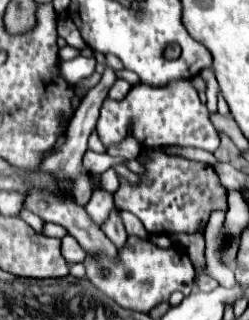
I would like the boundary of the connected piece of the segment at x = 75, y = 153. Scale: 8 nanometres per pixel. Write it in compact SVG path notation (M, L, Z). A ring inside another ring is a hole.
M106 67L100 83L86 93L84 101L82 101L80 107L76 109L74 119L70 121L70 127L68 127L68 131L66 131L66 141L48 157L48 161L44 161L44 163L40 165L44 171L48 171L48 173L54 175L54 177L66 177L66 179L74 179L74 177L80 173L80 169L82 169L82 157L84 157L84 153L88 151L88 137L92 135L92 131L94 131L94 127L96 127L102 101L106 99L108 89L114 85L116 79L118 79L118 77L116 77L114 69L112 69L112 67Z

